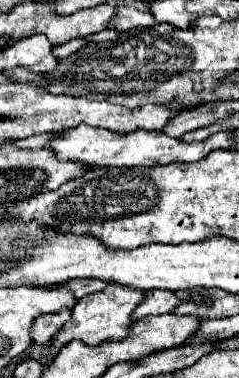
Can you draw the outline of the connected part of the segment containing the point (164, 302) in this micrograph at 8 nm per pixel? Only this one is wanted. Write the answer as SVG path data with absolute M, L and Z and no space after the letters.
M152 290L144 294L144 300L136 306L136 310L132 312L134 320L140 320L148 314L166 314L172 312L178 304L178 298L168 292L168 290Z

